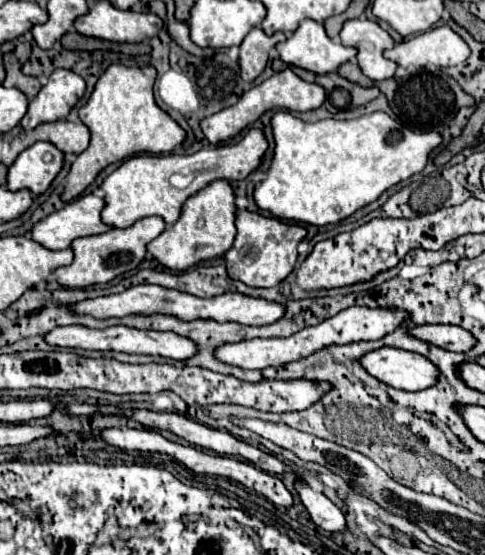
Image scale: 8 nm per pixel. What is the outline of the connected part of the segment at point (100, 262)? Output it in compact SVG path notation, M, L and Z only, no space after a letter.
M142 217L126 229L110 229L102 235L76 239L70 245L70 249L74 251L74 261L68 267L58 267L54 271L54 275L56 275L58 283L68 289L80 289L80 287L108 283L122 273L134 271L146 255L148 241L156 239L164 229L166 229L166 223L160 221L160 217Z

